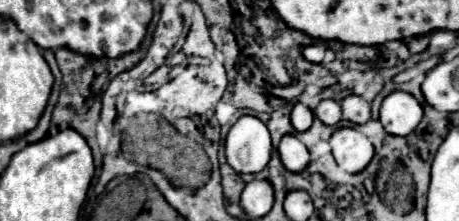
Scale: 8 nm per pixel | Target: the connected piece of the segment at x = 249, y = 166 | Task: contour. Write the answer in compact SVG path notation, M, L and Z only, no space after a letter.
M241 116L225 138L227 162L235 172L261 172L271 158L271 136L255 116Z

